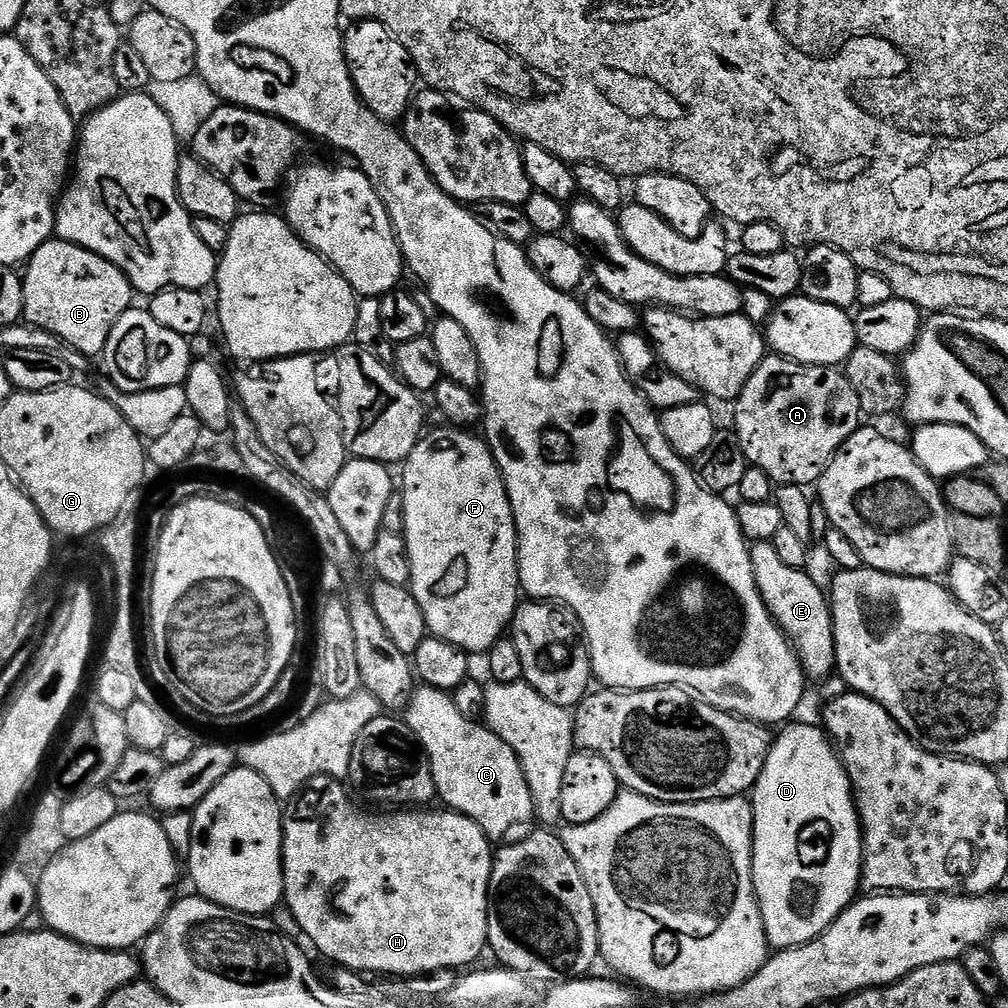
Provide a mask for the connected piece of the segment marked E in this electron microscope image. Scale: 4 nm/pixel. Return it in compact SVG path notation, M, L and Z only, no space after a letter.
M756 542L750 548L750 567L769 614L796 651L804 675L809 681L824 680L836 667L836 643L832 629L832 606L829 597L811 580L803 568L791 568L778 558L770 542Z

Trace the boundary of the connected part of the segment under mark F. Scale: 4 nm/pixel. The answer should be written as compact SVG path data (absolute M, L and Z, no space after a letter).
M451 426L443 427L438 429L437 432L430 433L431 431L429 431L427 434L421 435L420 440L414 446L414 450L402 464L402 469L404 468L402 491L404 493L404 513L406 514L403 537L410 554L410 578L412 579L410 591L414 594L414 598L426 618L431 635L440 636L446 642L464 649L469 654L475 654L475 652L484 654L497 640L505 635L506 629L511 625L513 616L516 615L518 601L522 596L520 553L516 551L516 523L514 522L508 491L504 485L504 476L500 473L496 459L492 457L491 448L479 435L477 435L478 437L472 436L476 434L471 431Z

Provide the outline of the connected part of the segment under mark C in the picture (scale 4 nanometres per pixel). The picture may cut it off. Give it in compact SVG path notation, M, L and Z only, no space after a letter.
M417 687L408 701L406 723L428 755L437 797L444 799L451 811L470 818L488 835L489 841L503 841L511 828L526 823L535 814L537 797L526 782L526 774L522 774L514 750L495 736L491 728L467 720L449 693Z

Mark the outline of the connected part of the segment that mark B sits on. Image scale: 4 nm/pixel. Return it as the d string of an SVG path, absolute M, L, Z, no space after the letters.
M59 238L48 240L26 261L22 272L24 281L24 315L25 321L29 320L36 328L57 336L61 345L68 345L89 358L99 357L104 351L106 342L110 338L110 330L133 307L134 289L127 274L114 262L94 254L77 244L71 244Z

